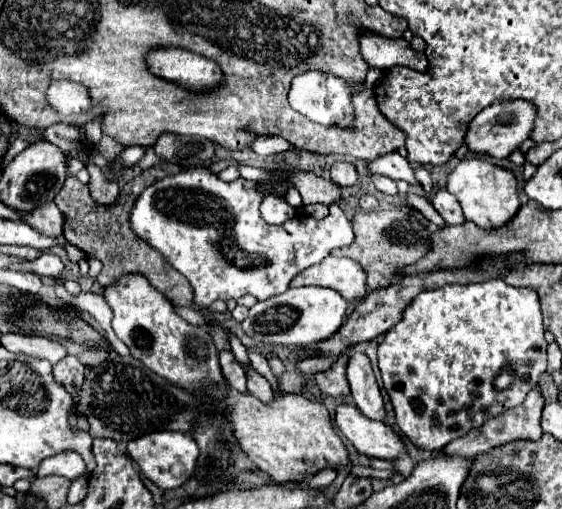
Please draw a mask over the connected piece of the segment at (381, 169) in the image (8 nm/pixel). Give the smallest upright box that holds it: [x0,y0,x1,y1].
[370,152,418,186]

